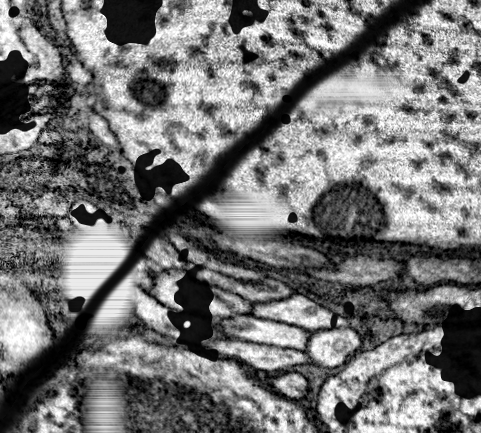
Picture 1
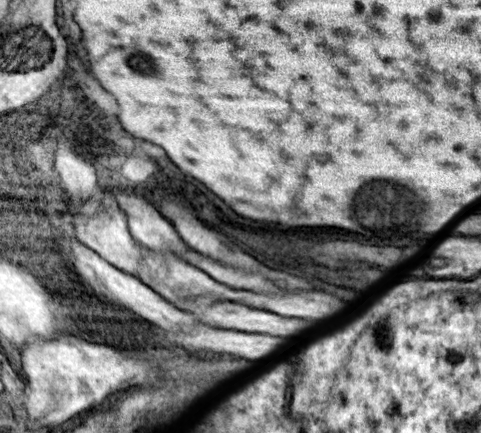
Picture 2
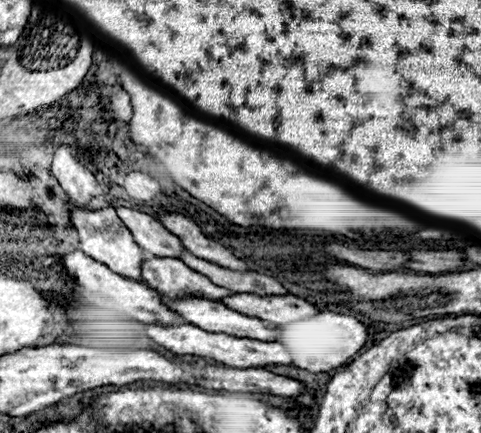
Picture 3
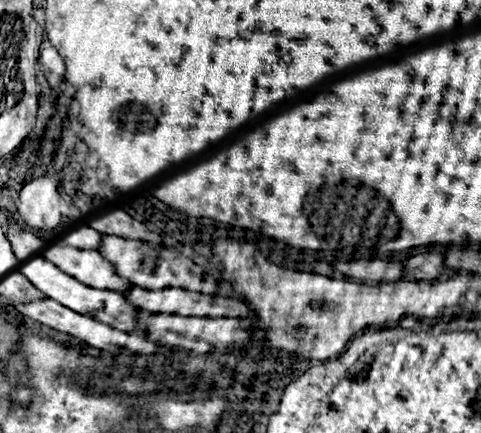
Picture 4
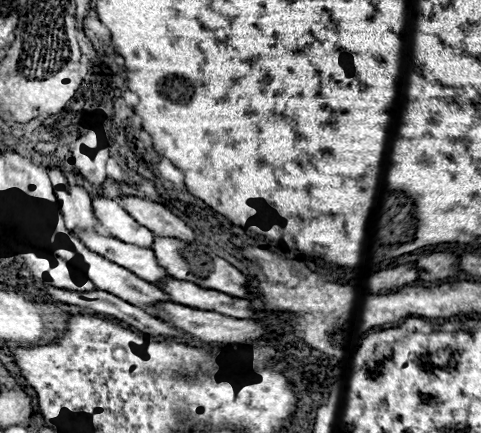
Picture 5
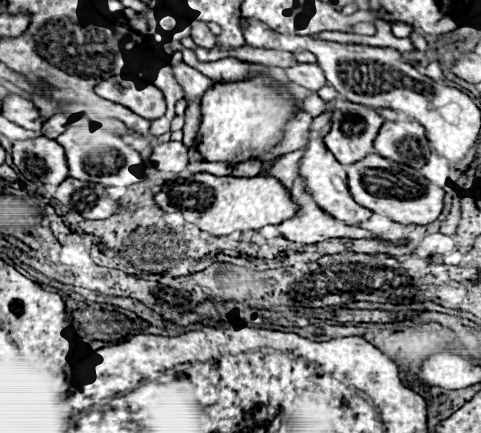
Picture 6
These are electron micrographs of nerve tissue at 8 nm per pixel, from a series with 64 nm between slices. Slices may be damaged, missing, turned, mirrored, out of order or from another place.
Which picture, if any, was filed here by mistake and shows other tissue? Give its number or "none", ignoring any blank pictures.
6

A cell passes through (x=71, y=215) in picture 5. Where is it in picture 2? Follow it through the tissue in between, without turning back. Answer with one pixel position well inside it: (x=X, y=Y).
(x=103, y=227)

